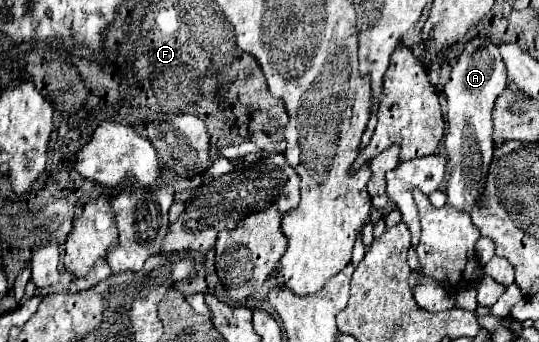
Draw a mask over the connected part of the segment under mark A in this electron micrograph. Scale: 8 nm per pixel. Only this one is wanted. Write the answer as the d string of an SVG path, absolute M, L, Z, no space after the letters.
M473 38L461 50L457 64L451 70L451 78L445 84L447 96L447 132L445 132L445 150L449 154L449 178L447 178L447 204L457 210L471 212L479 194L483 192L483 182L491 164L495 142L491 138L493 122L491 110L497 96L507 86L507 68L503 58L491 58L493 44L483 38Z

